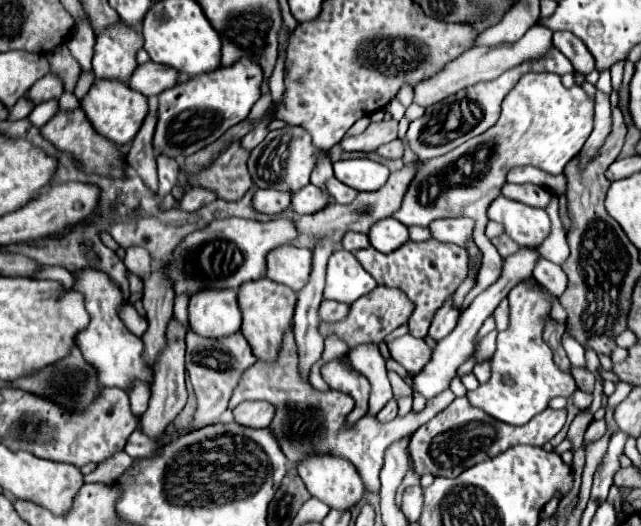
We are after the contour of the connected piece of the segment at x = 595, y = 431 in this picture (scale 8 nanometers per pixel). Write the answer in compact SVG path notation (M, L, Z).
M592 420L590 426L588 426L588 430L586 430L586 434L584 434L584 438L590 440L590 442L594 442L594 440L602 438L604 432L606 432L606 420Z

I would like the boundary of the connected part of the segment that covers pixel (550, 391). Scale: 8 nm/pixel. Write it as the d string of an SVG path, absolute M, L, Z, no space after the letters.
M520 282L510 290L508 302L510 324L504 332L498 332L496 352L490 358L490 380L478 386L474 392L466 392L466 398L472 406L482 408L492 418L498 418L500 422L512 426L522 426L532 420L532 416L546 410L552 398L570 398L576 390L576 382L554 362L552 350L542 340L544 316L550 312L550 302L546 300L546 294L542 294L530 282Z

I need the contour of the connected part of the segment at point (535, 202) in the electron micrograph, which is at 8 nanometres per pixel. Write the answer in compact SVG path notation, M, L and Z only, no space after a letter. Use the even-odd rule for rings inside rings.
M504 184L502 194L508 196L510 200L518 200L534 208L548 208L552 200L550 190L536 184Z

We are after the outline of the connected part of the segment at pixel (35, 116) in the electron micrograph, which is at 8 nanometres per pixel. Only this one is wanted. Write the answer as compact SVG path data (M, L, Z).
M49 100L34 107L28 120L38 128L46 124L57 112L58 100Z

